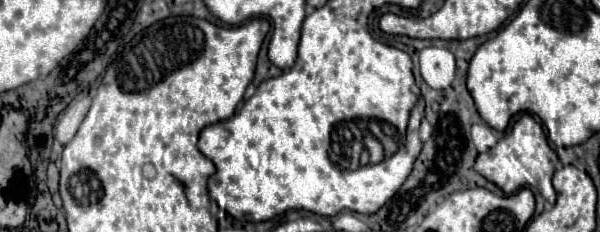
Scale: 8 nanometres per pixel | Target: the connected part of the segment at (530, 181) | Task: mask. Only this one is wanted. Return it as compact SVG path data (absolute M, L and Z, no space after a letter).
M522 114L512 130L488 152L480 154L476 158L476 170L482 174L484 178L488 178L490 182L494 182L498 188L502 188L506 194L516 192L524 186L536 186L542 194L544 200L548 200L550 204L556 202L557 196L554 188L552 188L552 172L555 171L558 163L556 152L548 146L548 140L544 136L542 126L530 116L530 114Z

